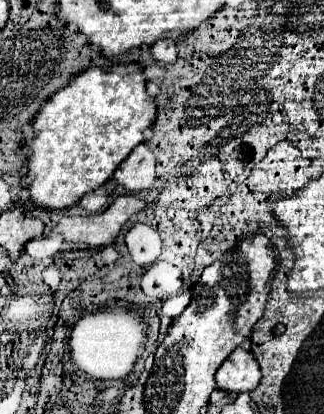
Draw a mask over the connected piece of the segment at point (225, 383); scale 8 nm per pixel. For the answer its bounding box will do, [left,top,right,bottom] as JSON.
[215,348,261,394]

